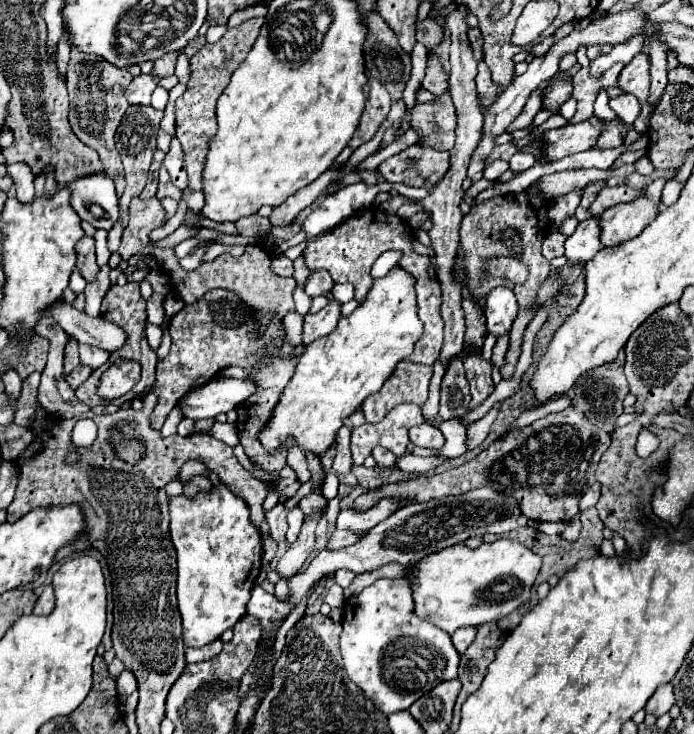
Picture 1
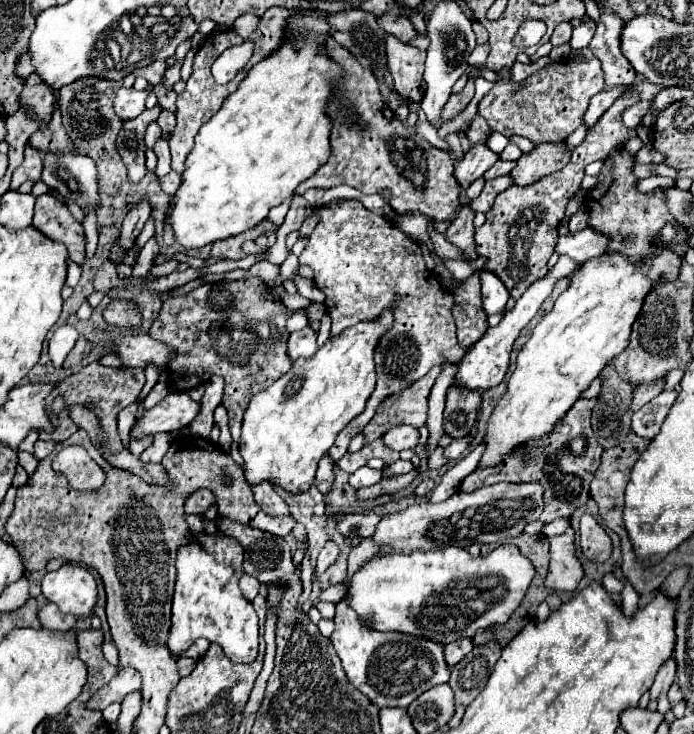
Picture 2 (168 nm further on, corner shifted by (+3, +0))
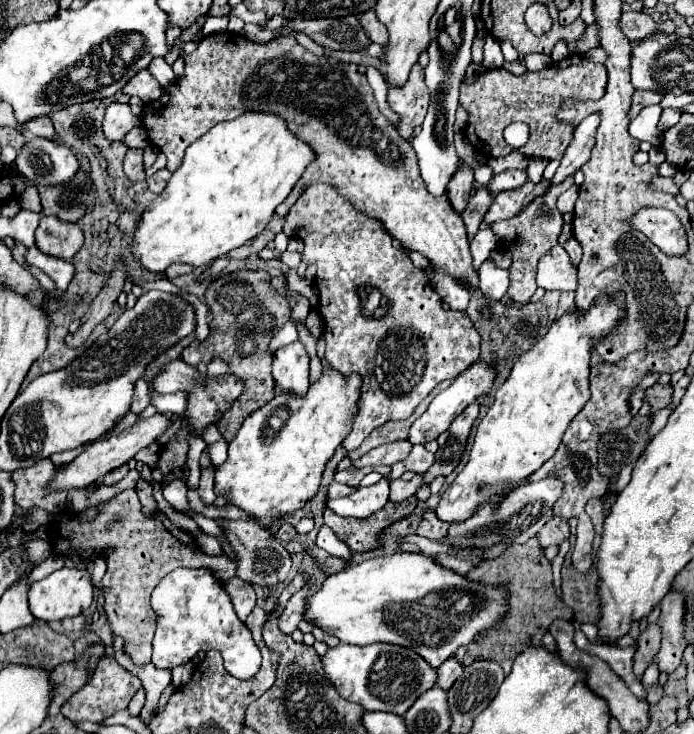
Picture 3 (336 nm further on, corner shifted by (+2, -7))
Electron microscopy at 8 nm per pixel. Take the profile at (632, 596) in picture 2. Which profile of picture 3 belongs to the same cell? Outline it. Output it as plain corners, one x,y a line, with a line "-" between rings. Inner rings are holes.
579,628
575,630
575,644
577,644
581,650
587,650
589,654
605,660
605,662
611,666
611,670
613,670
619,678
623,678
623,682
629,686
629,690
631,690
637,698
643,698
643,696
645,696
643,684
637,682
637,680
633,680
633,670
631,670
631,666
633,666
633,654
635,654
633,648
591,644
591,642
587,640
587,636
585,636

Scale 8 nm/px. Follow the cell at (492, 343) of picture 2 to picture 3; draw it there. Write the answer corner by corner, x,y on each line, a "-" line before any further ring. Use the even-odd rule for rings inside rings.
477,362
477,364
473,364
473,368
467,368
465,372
461,372
461,376
455,378
455,382
453,382
447,390
443,390
439,396
435,396
435,400
429,404
429,408
425,410
425,414
421,414
421,416
411,424
407,440
409,440
411,444
427,444
427,442
431,442
431,440
437,440
437,438
451,426
451,422
455,420
455,416
461,414
461,410
463,410
465,406
469,406
469,404
475,402
479,396
483,396
483,394
487,394
487,392
491,390
493,382
495,382
495,370
489,368
487,364
481,364
481,362

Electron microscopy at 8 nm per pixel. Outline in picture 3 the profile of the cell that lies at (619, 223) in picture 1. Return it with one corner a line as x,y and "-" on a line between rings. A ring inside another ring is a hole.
555,244
541,260
537,268
537,286
545,290
569,290
577,288
577,268
571,264
569,254
561,244

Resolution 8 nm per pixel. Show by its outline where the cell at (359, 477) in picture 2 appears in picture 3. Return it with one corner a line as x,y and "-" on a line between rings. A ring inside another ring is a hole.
331,482
327,486
327,498
339,498
339,496
349,496
355,488
349,488
349,486
343,486
339,482

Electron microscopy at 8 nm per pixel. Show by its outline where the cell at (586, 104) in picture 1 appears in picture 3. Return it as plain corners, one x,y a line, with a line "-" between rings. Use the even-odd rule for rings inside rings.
569,56
557,64
547,66
539,72
525,72
523,76
513,76
503,68
487,70
477,76
473,84
463,82
459,90
459,106
469,114
465,138
475,144
483,154
491,158
507,156
513,152
511,146
503,140
503,130
511,122
529,124
529,142
519,148
523,156
561,160
567,146
573,140
573,127
570,124
557,124
556,113
567,98
601,98
607,86
607,68
595,64
581,56

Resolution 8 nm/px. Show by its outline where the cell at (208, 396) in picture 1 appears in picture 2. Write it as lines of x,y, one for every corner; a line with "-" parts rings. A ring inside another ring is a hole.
174,391
168,393
156,407
150,411
144,411
144,417
138,421
138,425
132,431
132,437
144,437
154,435
162,431
178,431
192,423
192,419
200,413
202,403
192,401
188,393

